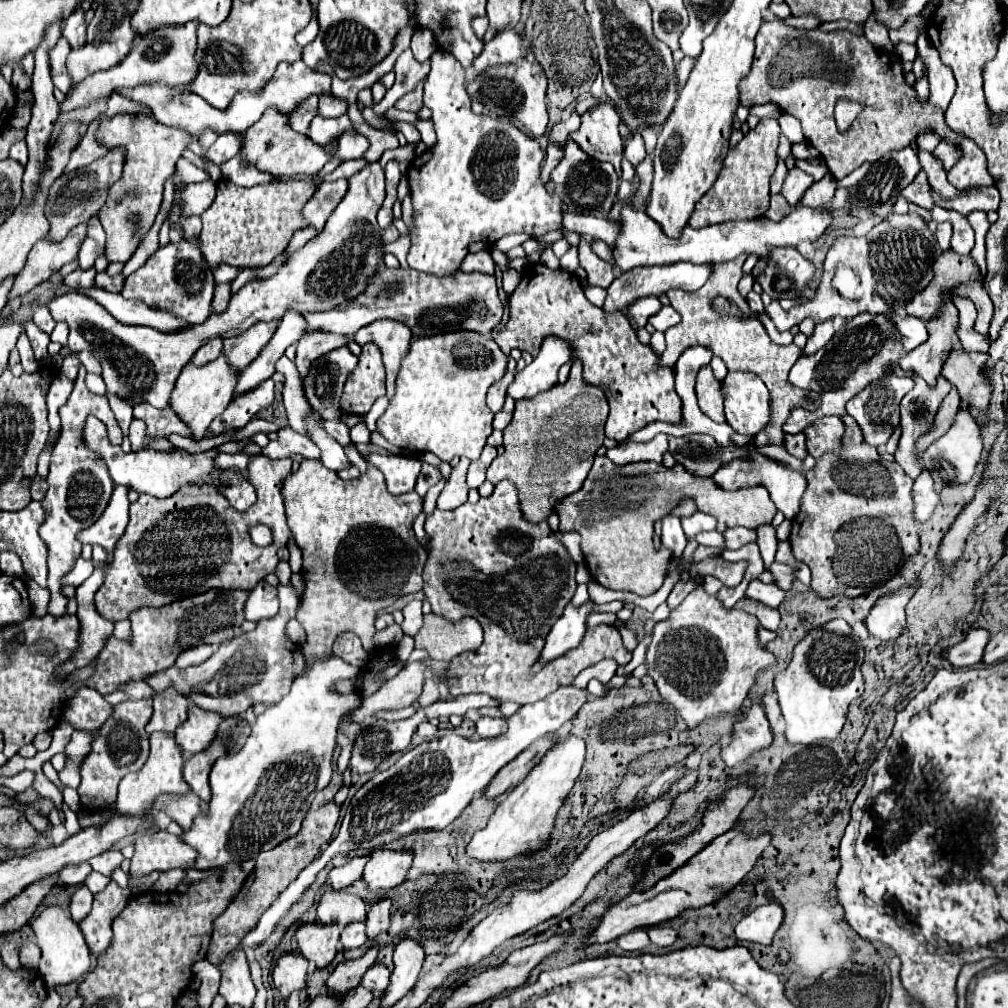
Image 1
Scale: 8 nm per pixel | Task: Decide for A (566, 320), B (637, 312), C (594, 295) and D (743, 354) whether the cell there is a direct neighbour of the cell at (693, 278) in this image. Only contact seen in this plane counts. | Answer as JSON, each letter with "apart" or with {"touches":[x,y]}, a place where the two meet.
{"A":{"touches":[611,312]},"B":{"touches":[641,297]},"C":{"touches":[605,298]},"D":{"touches":[692,291]}}

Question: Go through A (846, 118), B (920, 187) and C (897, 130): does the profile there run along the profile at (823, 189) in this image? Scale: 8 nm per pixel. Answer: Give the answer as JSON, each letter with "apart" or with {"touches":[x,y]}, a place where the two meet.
{"A":"apart","B":"apart","C":{"touches":[833,176]}}

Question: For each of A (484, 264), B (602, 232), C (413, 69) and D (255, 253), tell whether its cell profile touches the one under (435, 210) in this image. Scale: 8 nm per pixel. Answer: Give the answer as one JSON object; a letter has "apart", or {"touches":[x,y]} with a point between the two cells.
{"A":{"touches":[462,260]},"B":{"touches":[561,219]},"C":{"touches":[429,71]},"D":"apart"}

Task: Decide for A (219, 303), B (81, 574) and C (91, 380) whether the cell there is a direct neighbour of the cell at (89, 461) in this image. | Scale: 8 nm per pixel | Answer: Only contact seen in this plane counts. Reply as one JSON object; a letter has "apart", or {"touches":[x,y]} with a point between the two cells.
{"A":"apart","B":{"touches":[69,571]},"C":{"touches":[89,389]}}

